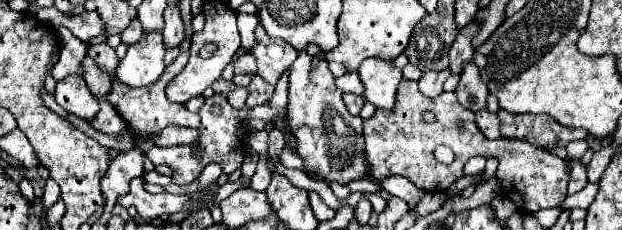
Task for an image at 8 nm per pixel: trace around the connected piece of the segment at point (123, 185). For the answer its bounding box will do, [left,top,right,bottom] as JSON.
[100,146,144,202]

